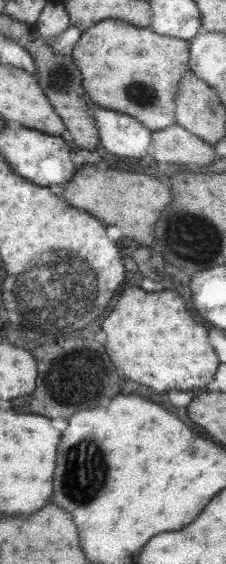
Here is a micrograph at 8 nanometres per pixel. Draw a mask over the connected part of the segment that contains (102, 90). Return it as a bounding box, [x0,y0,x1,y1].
[73,19,189,131]

